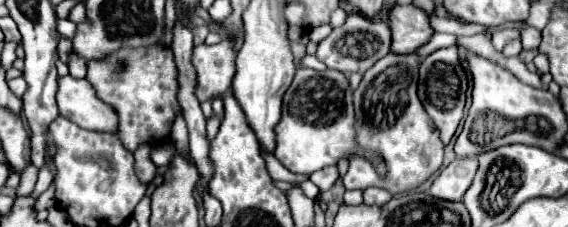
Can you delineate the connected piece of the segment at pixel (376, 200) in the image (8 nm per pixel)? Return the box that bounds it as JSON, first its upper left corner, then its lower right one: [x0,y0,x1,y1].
[364,188,392,204]

